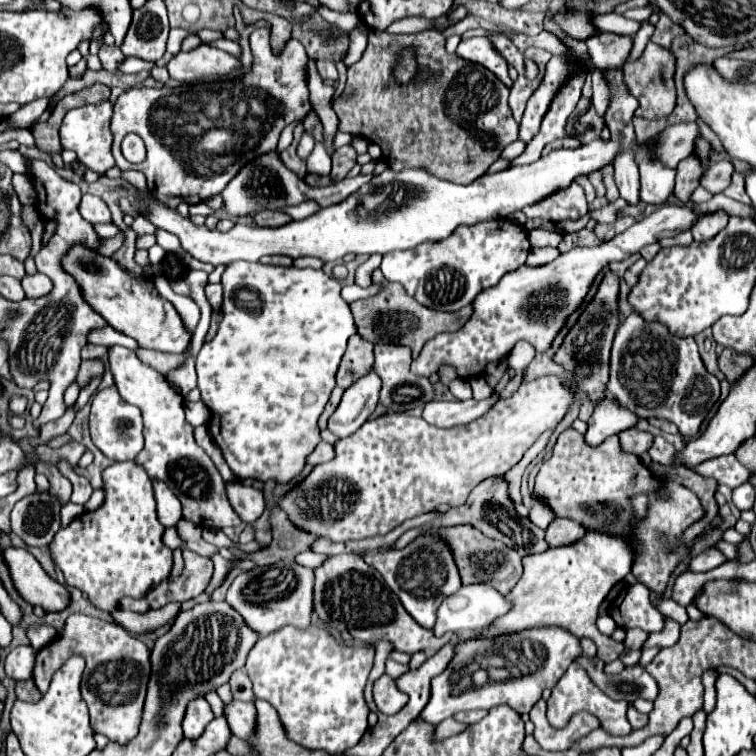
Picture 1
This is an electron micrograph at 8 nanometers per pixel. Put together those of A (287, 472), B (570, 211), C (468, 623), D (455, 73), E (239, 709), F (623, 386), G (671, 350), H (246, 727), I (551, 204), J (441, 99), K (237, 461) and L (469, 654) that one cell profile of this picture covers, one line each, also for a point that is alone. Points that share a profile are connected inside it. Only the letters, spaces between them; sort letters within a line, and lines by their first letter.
A K
B I
C
D J
E H
F G
L

